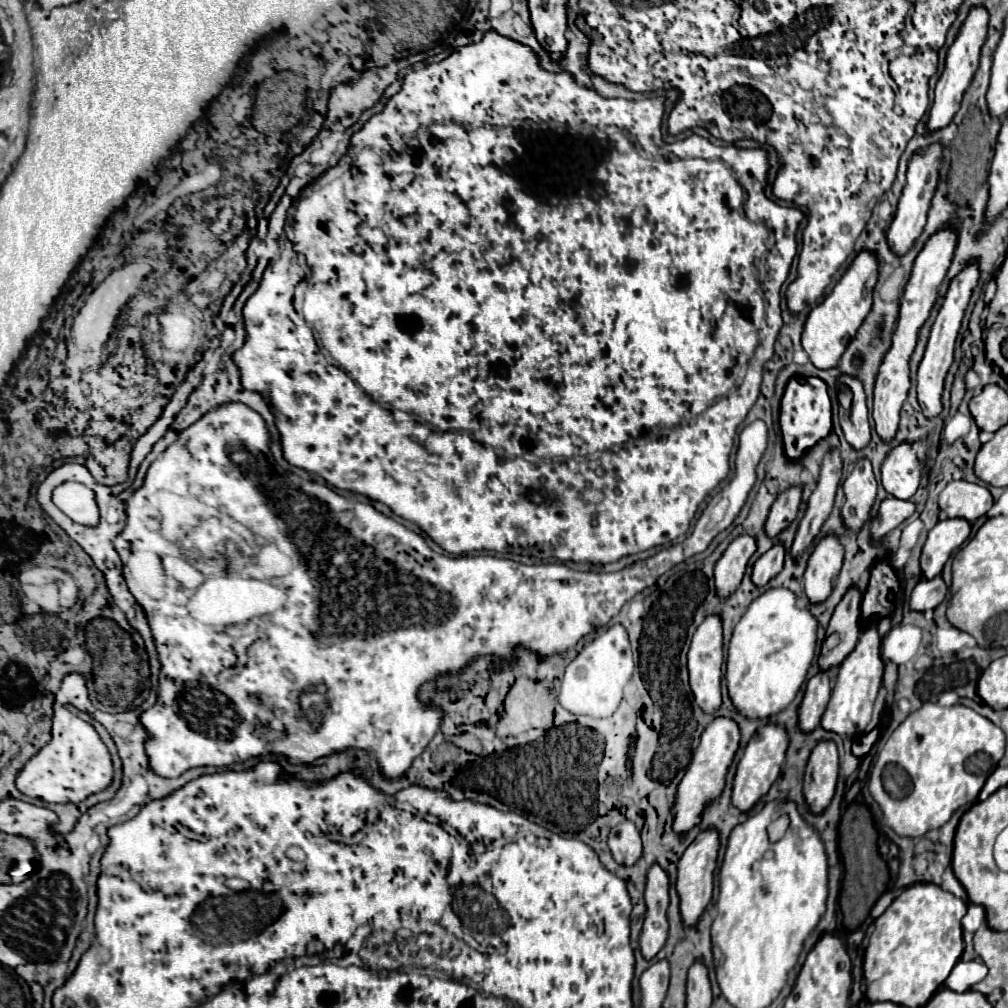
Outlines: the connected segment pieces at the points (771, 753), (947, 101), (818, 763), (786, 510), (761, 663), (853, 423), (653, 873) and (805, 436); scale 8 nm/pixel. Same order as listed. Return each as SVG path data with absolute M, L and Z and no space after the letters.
M764 726L756 732L756 736L748 742L746 752L738 764L736 770L736 778L734 778L734 790L732 790L732 804L740 810L740 812L748 812L752 810L770 790L770 786L774 784L774 780L780 774L780 768L784 764L784 748L788 748L788 738L784 728L780 726Z
M972 8L972 12L968 14L968 18L964 20L960 32L958 32L958 38L956 42L950 46L948 50L948 58L946 58L946 68L936 84L936 100L934 100L934 106L930 110L930 116L928 116L928 132L936 132L936 130L942 130L946 128L954 114L958 112L960 108L960 102L962 102L962 96L968 88L968 84L972 82L972 76L978 68L978 58L980 58L980 48L984 44L984 38L986 38L986 30L988 30L988 12L984 12L984 8Z
M820 742L806 764L804 800L812 814L822 814L834 796L838 780L838 752L834 742Z
M788 488L776 498L776 502L770 508L768 520L764 524L764 532L768 538L776 538L796 518L800 496L802 496L800 488Z
M770 588L758 596L736 624L728 644L726 680L732 706L750 720L768 720L782 712L800 692L814 660L818 622L804 608L796 608L794 592Z
M840 378L838 384L844 384L852 392L852 404L846 412L840 414L840 426L846 442L854 450L862 450L870 442L870 424L868 424L868 408L862 384L858 380Z
M654 864L648 870L646 882L646 916L640 934L640 952L646 960L652 960L668 938L668 876L666 872Z
M797 377L789 380L780 406L780 430L784 440L784 452L792 462L800 460L814 444L818 444L832 432L832 405L828 386L823 380L813 377L803 384Z

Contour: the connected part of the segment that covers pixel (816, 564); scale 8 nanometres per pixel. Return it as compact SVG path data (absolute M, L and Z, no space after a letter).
M826 536L814 548L804 574L806 596L810 604L822 604L832 592L832 580L840 572L844 548L836 536Z

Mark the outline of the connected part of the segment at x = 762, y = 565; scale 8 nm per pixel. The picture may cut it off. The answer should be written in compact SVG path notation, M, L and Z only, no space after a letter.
M776 544L774 548L770 548L764 556L760 556L754 564L754 572L752 572L752 582L762 588L764 584L768 584L770 578L774 578L784 564L784 548L782 544Z

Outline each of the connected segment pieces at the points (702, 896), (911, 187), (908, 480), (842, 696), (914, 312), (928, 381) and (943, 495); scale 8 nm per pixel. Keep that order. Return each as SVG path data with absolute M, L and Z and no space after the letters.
M706 830L702 832L684 852L684 856L678 862L678 880L676 880L676 890L680 896L680 916L684 926L694 926L698 924L700 916L704 914L706 906L710 904L712 898L712 872L716 868L716 858L718 858L718 832Z
M932 144L930 148L926 148L924 152L916 152L908 164L908 172L906 172L906 186L902 190L898 208L896 208L896 216L888 228L888 244L892 248L892 252L896 256L904 256L906 252L910 252L910 248L914 246L916 238L922 234L924 224L926 224L926 212L930 208L930 200L934 196L934 188L936 188L936 180L938 180L938 170L940 170L940 160L942 160L942 148L940 144Z
M926 442L902 444L890 450L882 464L882 486L890 496L910 500L916 494L926 450Z
M870 624L862 632L860 642L856 644L854 652L838 668L832 698L822 716L822 728L828 732L836 732L840 736L848 736L852 740L862 736L866 726L872 720L874 700L876 700L880 684L882 684L882 670L884 670L884 664L882 664L882 656L880 656L880 636L876 630L876 624Z
M946 226L944 230L936 232L926 246L922 248L922 252L918 254L914 268L912 268L912 276L906 284L904 296L900 300L900 314L898 314L898 322L896 322L896 330L892 334L892 346L884 356L884 362L880 366L880 372L876 376L876 386L874 386L874 406L872 406L872 418L874 418L874 428L876 434L884 440L890 442L896 436L898 430L898 412L908 396L910 390L910 358L914 354L916 342L918 342L918 332L924 326L924 322L930 316L930 310L936 302L936 290L940 286L940 282L946 276L946 270L952 262L954 256L954 246L956 246L956 232L954 228Z
M968 264L968 268L964 268L964 272L960 272L952 282L950 282L950 288L946 292L946 298L944 298L944 304L936 316L936 322L932 326L932 332L930 332L930 340L928 340L928 346L926 346L926 352L924 352L924 358L920 362L920 368L918 368L918 402L924 410L924 414L928 418L934 418L942 412L942 404L940 404L940 396L942 396L942 386L944 386L944 378L946 378L946 372L948 368L952 366L952 354L954 354L954 342L956 342L956 336L958 336L958 328L960 328L960 322L962 322L962 316L964 316L964 310L968 306L968 300L970 300L970 294L974 290L978 282L978 268L976 264Z
M956 480L940 492L938 504L948 518L964 518L972 522L984 516L994 504L994 500L988 488L980 484L970 484L966 480Z

